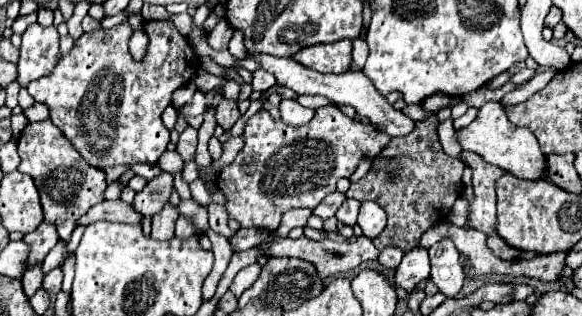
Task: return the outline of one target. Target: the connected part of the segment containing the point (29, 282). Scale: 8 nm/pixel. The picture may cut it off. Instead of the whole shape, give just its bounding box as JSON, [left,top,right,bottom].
[23,267,43,297]

